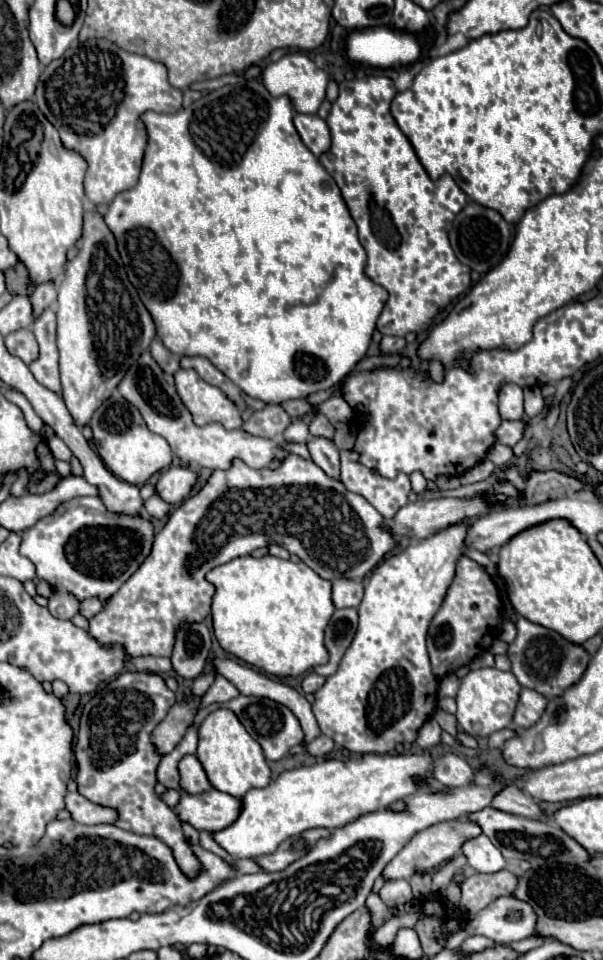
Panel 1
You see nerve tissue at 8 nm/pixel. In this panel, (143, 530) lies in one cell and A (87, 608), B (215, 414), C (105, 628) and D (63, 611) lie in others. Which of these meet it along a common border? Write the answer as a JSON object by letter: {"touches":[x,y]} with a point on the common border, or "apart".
{"A":{"touches":[92,597]},"B":"apart","C":{"touches":[135,570]},"D":{"touches":[67,593]}}

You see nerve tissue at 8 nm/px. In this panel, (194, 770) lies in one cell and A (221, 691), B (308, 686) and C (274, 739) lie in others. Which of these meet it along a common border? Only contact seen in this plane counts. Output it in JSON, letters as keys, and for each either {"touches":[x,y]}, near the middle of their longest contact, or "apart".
{"A":"apart","B":"apart","C":"apart"}

